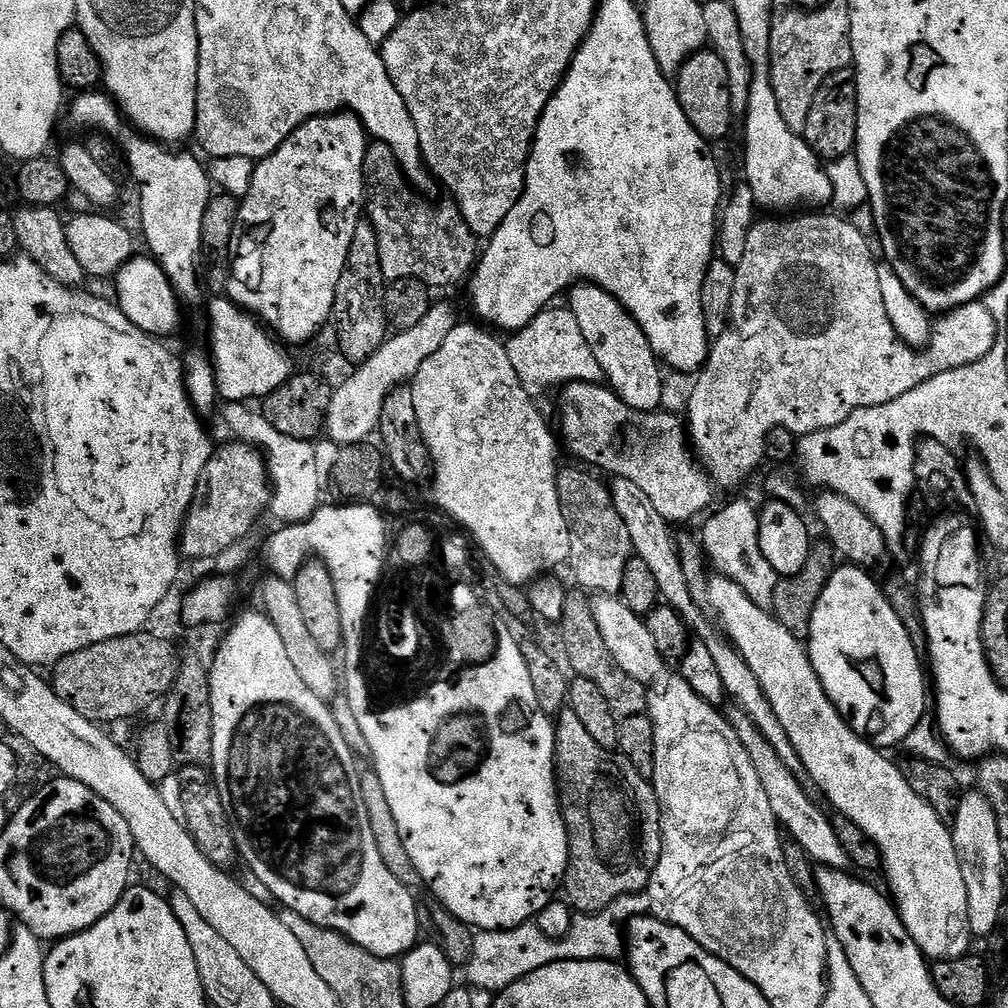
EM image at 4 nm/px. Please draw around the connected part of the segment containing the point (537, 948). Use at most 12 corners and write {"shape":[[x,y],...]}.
{"shape":[[626,894],[546,938],[534,922],[477,931],[466,966],[495,994],[559,960],[623,961],[628,923],[651,910]]}

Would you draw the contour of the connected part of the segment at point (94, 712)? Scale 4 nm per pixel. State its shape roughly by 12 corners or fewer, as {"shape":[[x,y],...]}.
{"shape":[[148,630],[51,669],[58,698],[109,726],[172,689],[181,657]]}

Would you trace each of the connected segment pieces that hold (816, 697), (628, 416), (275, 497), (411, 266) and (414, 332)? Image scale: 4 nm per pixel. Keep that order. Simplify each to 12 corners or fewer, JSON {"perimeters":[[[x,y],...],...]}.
{"perimeters":[[[730,578],[706,604],[802,766],[878,846],[929,961],[969,955],[949,825]],[[565,384],[558,436],[673,526],[717,489],[681,417]],[[243,401],[219,412],[231,436],[264,453],[281,525],[321,505],[314,444],[279,433]],[[394,150],[364,159],[366,220],[385,281],[463,285],[478,238],[431,208]],[[452,304],[389,335],[332,394],[327,439],[362,444],[386,398],[458,323]]]}

